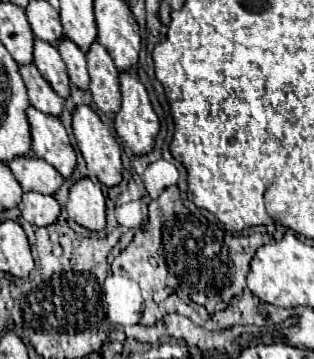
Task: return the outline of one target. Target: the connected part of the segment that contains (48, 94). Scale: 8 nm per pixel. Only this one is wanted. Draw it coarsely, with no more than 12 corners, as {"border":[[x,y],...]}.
{"border":[[36,65],[20,67],[32,107],[60,117],[64,99]]}

